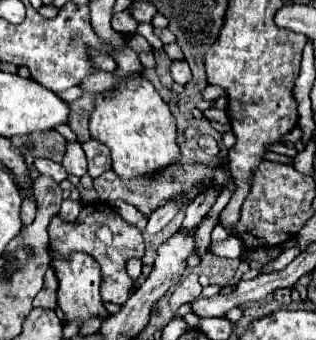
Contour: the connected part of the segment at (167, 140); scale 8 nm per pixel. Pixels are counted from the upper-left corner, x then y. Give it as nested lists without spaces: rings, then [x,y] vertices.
[[[142,73],[128,75],[114,83],[114,87],[96,95],[96,103],[88,119],[88,129],[92,139],[104,143],[110,149],[112,169],[122,179],[150,175],[152,171],[180,157],[174,117],[162,97],[156,93],[154,85]]]

